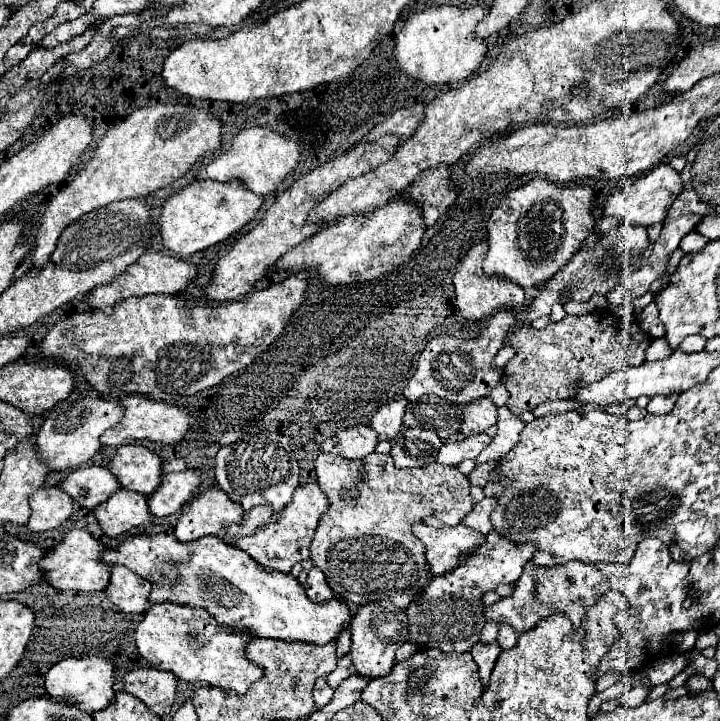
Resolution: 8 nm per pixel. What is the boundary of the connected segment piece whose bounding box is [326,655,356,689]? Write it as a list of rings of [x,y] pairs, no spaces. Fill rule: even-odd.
[[[344,655],[342,659],[338,659],[336,669],[326,677],[326,681],[328,681],[328,685],[330,685],[330,687],[334,687],[334,689],[336,689],[344,679],[348,679],[348,677],[352,677],[352,675],[356,675],[354,665],[352,665],[350,657],[348,657],[348,655]]]

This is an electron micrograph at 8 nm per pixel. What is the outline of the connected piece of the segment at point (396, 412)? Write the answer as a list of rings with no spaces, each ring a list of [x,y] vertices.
[[[398,399],[398,401],[392,401],[384,407],[380,407],[374,417],[372,417],[372,429],[378,431],[378,439],[384,441],[384,439],[394,439],[402,427],[402,419],[404,419],[404,413],[406,413],[406,399]]]

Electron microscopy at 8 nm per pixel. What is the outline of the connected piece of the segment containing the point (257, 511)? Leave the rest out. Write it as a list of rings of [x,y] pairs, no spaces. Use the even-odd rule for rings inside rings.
[[[258,505],[254,509],[250,509],[248,513],[244,513],[242,523],[234,523],[226,529],[224,533],[224,541],[234,545],[234,539],[238,537],[246,537],[246,535],[254,535],[254,531],[266,527],[272,521],[272,509],[268,505]]]

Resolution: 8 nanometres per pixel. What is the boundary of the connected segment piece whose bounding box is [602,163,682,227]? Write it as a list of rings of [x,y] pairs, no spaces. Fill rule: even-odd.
[[[658,165],[652,171],[648,171],[646,175],[642,175],[640,179],[636,179],[632,185],[618,189],[604,205],[602,215],[604,217],[614,217],[618,221],[634,221],[634,225],[642,225],[648,227],[652,223],[660,223],[664,221],[668,207],[672,203],[672,199],[678,195],[678,191],[682,189],[682,181],[678,171],[674,171],[670,165]]]

